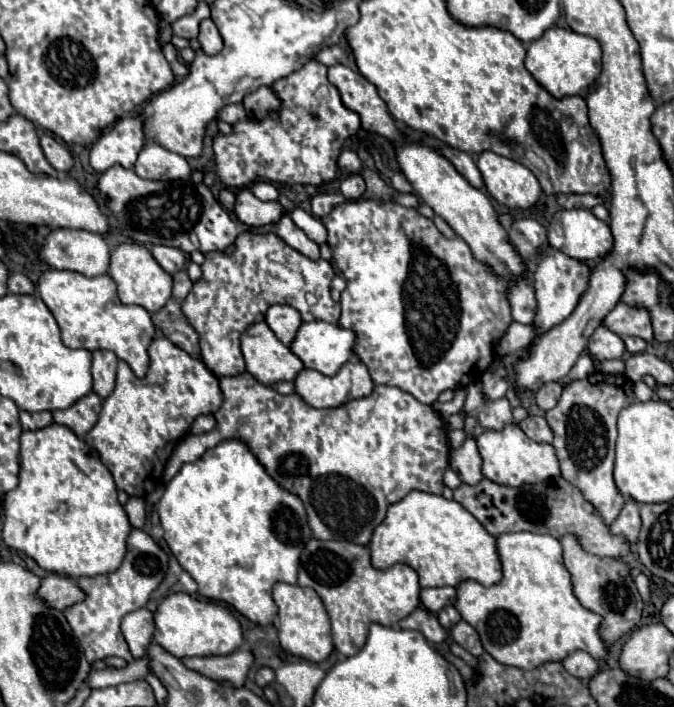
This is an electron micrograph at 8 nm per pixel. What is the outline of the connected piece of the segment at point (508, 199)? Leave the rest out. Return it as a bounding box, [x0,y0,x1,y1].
[478,152,540,210]

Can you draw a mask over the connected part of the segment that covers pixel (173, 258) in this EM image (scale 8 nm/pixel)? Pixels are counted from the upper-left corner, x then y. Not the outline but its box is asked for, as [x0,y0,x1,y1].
[152,246,184,274]

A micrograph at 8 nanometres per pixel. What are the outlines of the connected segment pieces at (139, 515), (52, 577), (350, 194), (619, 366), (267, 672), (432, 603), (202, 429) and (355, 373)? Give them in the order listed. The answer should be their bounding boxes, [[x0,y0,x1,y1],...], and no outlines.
[[124,498,146,528],[36,574,84,610],[340,174,366,200],[596,360,626,374],[256,666,274,686],[420,586,456,612],[190,414,216,434],[294,360,372,408]]

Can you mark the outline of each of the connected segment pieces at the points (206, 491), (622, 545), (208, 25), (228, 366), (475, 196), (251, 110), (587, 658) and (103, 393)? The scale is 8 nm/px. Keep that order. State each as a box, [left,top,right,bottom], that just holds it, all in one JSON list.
[[156,440,312,626],[454,476,630,558],[198,18,222,54],[182,232,340,378],[396,142,538,324],[242,86,280,118],[562,650,598,680],[92,350,118,398]]

